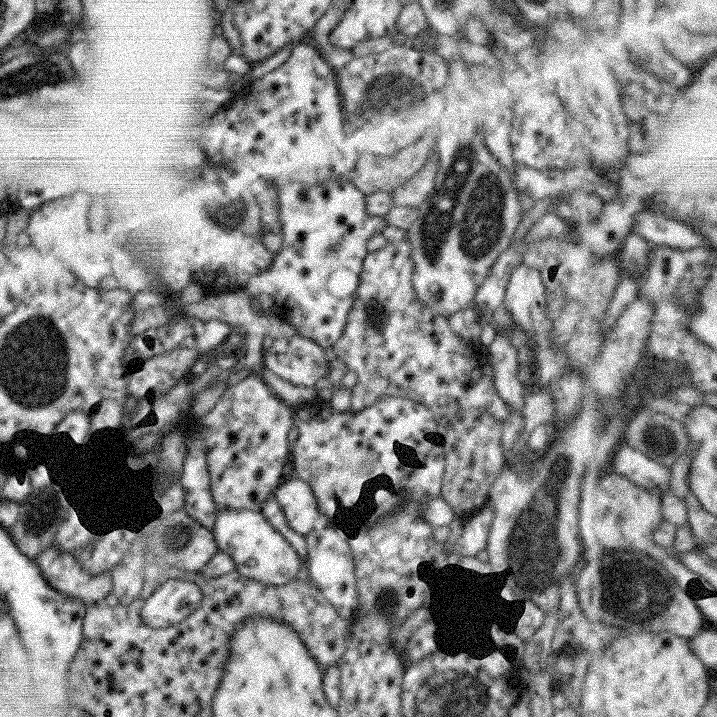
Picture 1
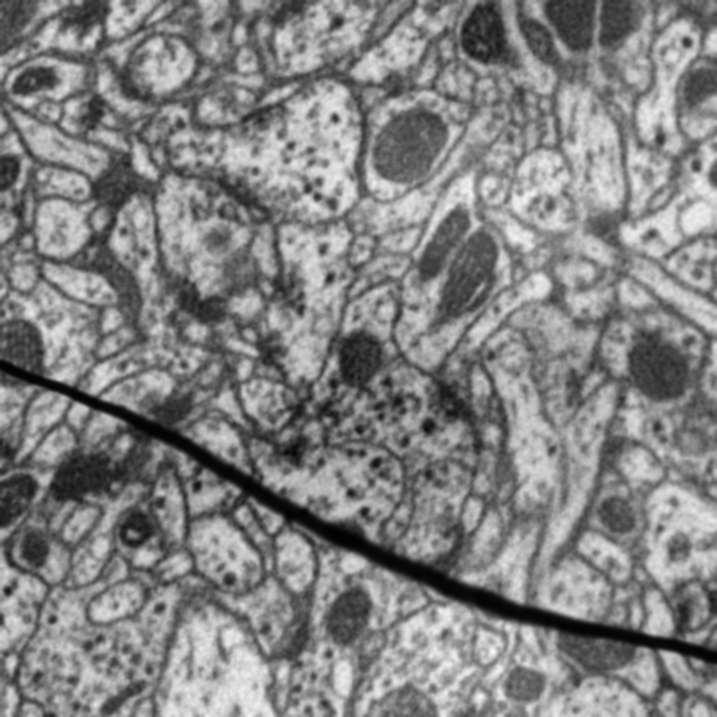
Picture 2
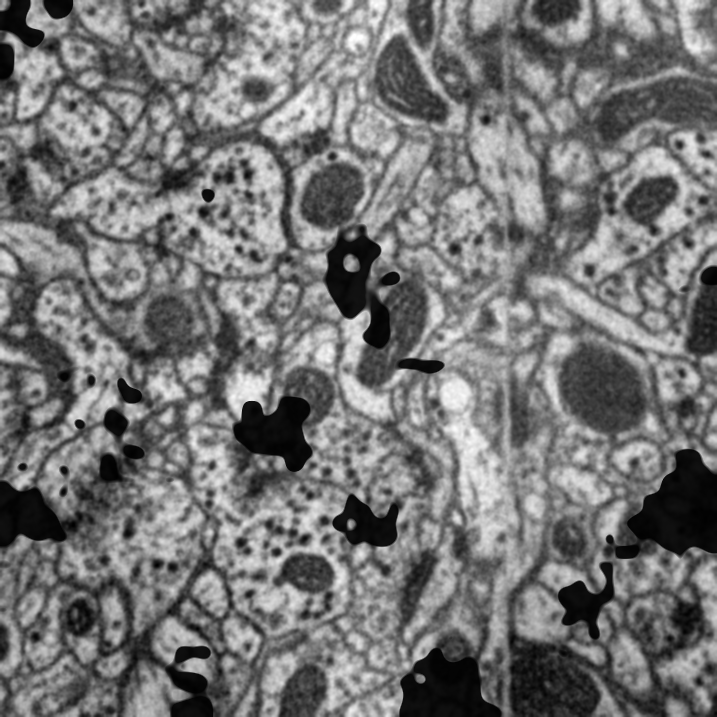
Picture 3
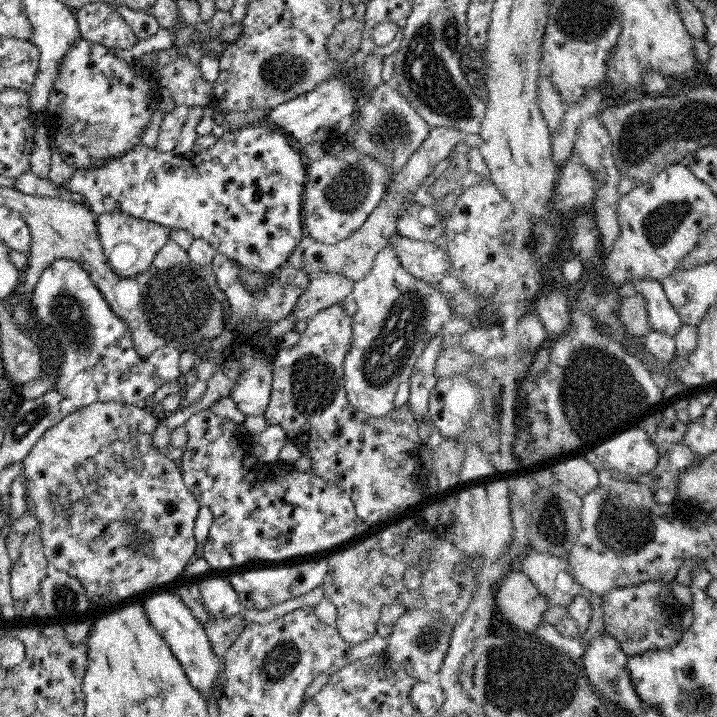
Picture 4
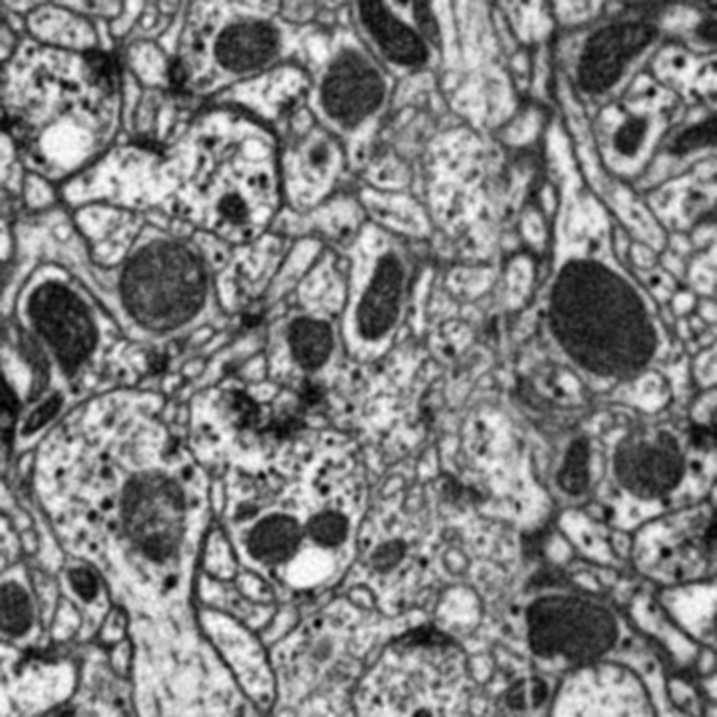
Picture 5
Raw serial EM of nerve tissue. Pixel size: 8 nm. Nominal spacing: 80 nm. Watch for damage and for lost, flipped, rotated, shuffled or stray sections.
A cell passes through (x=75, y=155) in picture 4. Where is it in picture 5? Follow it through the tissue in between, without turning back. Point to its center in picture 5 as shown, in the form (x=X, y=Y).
(x=63, y=108)

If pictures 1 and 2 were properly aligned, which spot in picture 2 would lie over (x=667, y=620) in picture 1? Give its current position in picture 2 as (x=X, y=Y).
(x=619, y=666)

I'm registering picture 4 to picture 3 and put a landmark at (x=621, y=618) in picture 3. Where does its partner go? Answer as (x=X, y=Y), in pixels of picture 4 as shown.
(x=601, y=612)

